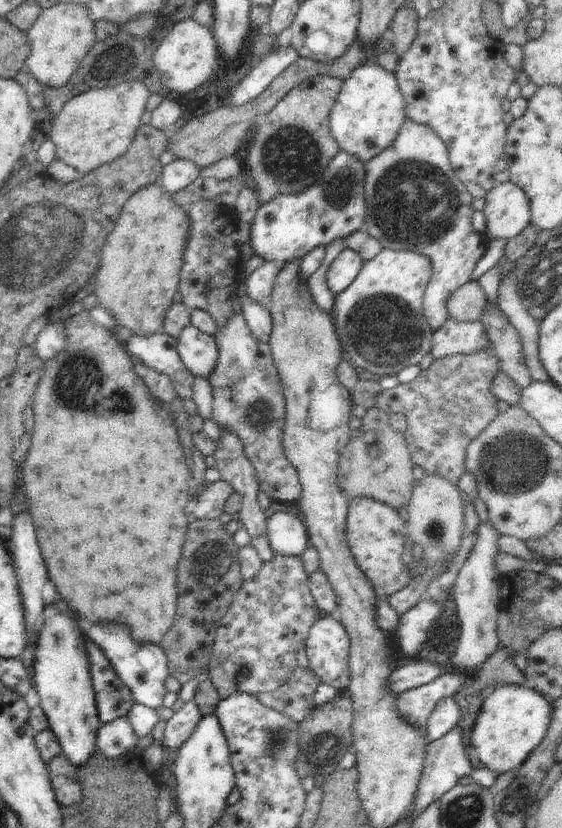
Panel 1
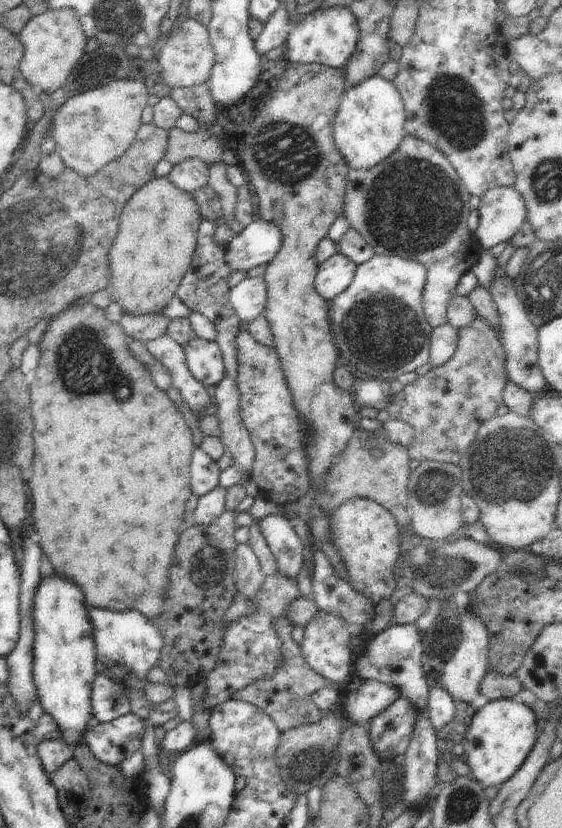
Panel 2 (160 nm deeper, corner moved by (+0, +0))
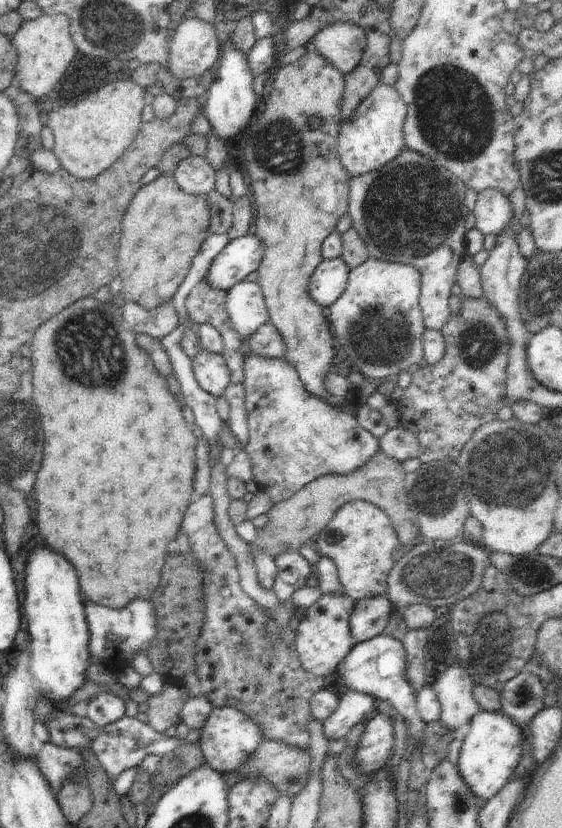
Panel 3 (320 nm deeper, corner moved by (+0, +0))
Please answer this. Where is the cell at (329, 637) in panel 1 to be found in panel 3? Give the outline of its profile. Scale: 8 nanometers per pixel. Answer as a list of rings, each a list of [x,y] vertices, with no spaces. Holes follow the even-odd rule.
[[[332,591],[320,595],[320,598],[305,609],[304,618],[295,630],[295,642],[301,665],[307,671],[319,677],[337,672],[341,662],[354,645],[349,627],[350,615],[350,603],[345,594]]]

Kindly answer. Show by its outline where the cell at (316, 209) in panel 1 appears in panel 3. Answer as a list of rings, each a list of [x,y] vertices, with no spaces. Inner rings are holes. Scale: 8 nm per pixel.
[[[255,234],[231,240],[216,255],[203,280],[213,289],[227,291],[257,270],[263,254],[263,244]]]

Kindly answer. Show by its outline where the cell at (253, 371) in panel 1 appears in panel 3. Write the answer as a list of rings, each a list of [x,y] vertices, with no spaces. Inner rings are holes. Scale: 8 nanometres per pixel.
[[[250,353],[247,358],[244,358],[243,371],[245,379],[243,385],[245,386],[245,409],[247,412],[247,423],[249,428],[249,441],[247,442],[244,450],[250,455],[250,460],[253,466],[253,478],[257,482],[260,491],[266,491],[271,497],[274,504],[282,502],[296,494],[305,484],[312,482],[314,479],[324,475],[351,475],[362,468],[380,449],[379,439],[372,433],[369,433],[363,426],[360,426],[357,417],[345,408],[344,405],[333,405],[326,402],[319,396],[309,394],[300,380],[296,369],[282,359],[265,359],[258,355]]]

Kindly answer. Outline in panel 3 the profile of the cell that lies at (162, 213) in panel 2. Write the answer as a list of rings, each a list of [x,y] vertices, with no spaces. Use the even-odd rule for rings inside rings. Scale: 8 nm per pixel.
[[[173,173],[161,174],[146,186],[141,186],[130,201],[123,216],[118,262],[122,289],[127,301],[140,303],[148,310],[171,300],[187,275],[202,243],[210,235],[210,207],[207,195],[185,193],[175,181]]]

